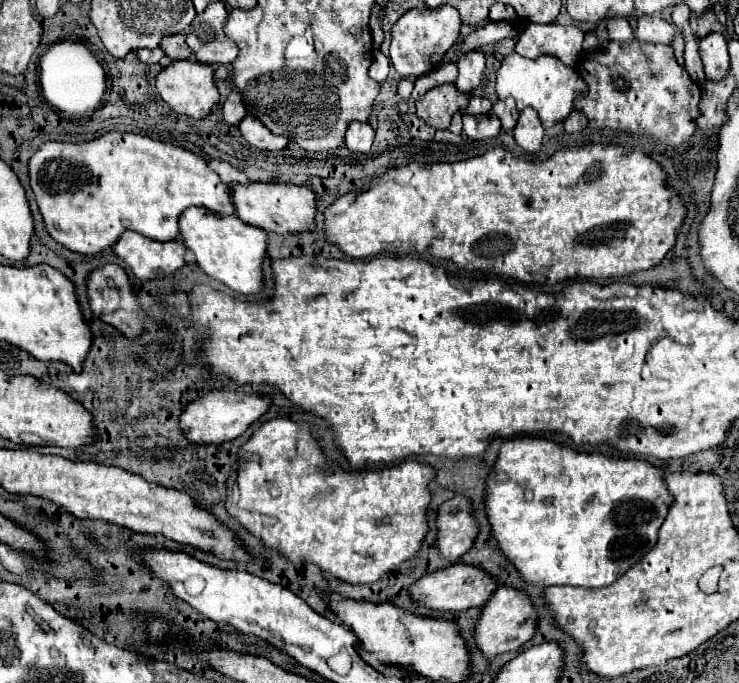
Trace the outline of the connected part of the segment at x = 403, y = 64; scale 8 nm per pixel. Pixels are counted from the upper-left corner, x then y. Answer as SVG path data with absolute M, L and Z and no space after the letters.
M445 4L439 8L415 8L403 14L391 28L391 64L403 78L419 78L433 70L443 58L443 54L455 44L461 30L461 18L457 8Z

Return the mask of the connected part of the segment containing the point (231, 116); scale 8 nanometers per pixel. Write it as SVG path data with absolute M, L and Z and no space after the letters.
M233 90L233 92L225 98L225 102L223 102L223 106L221 106L221 112L223 112L223 120L225 120L227 124L239 124L239 122L245 118L245 114L247 114L247 110L245 110L245 106L243 106L243 100L241 100L241 94Z

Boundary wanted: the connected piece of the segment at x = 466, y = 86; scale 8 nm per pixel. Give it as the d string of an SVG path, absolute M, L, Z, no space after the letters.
M473 50L469 54L465 54L459 62L459 78L455 80L455 88L461 94L473 94L483 78L483 70L485 70L485 56L479 50Z

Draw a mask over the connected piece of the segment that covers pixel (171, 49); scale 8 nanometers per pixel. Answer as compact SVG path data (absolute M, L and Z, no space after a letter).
M175 34L175 36L165 36L163 42L161 42L161 48L165 50L167 58L171 60L187 60L191 58L191 50L185 42L185 36L183 34Z

